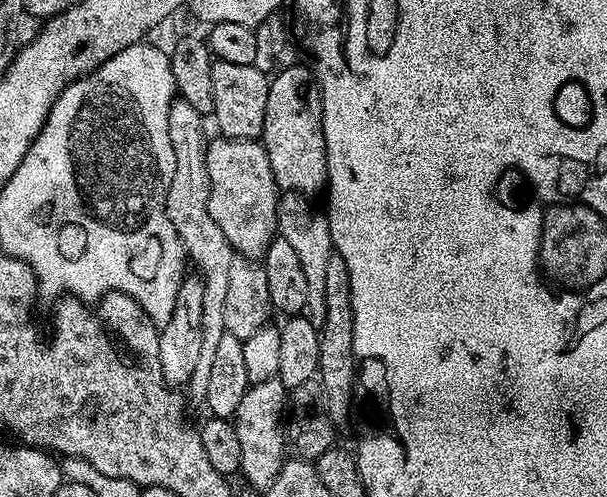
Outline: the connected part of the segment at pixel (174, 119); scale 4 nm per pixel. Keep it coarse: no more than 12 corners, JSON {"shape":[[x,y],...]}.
{"shape":[[181,98],[166,213],[204,282],[204,342],[188,385],[205,401],[236,253],[208,214],[203,113]]}

